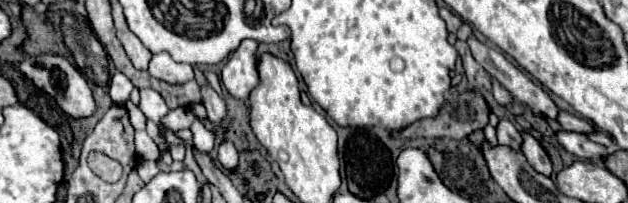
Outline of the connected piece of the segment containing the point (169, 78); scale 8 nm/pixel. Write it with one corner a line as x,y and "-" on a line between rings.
165,53
155,55
155,71
148,72
167,83
187,83
189,79
193,79
193,67
189,63
175,63

